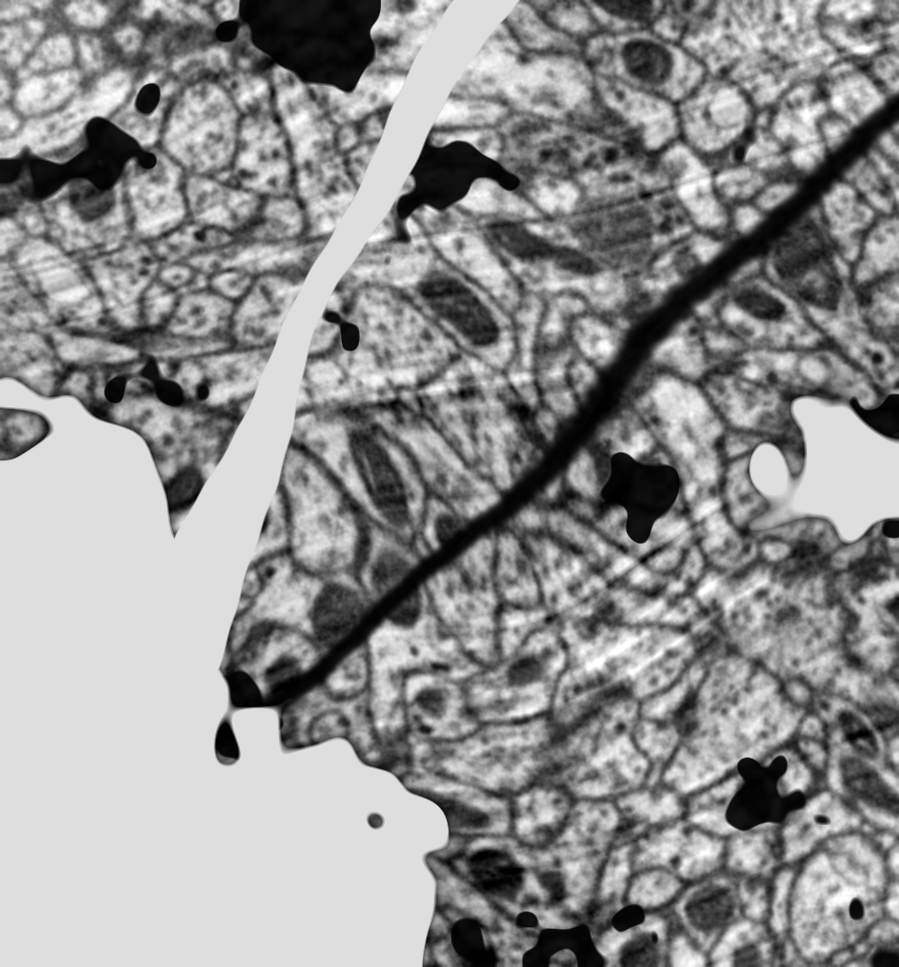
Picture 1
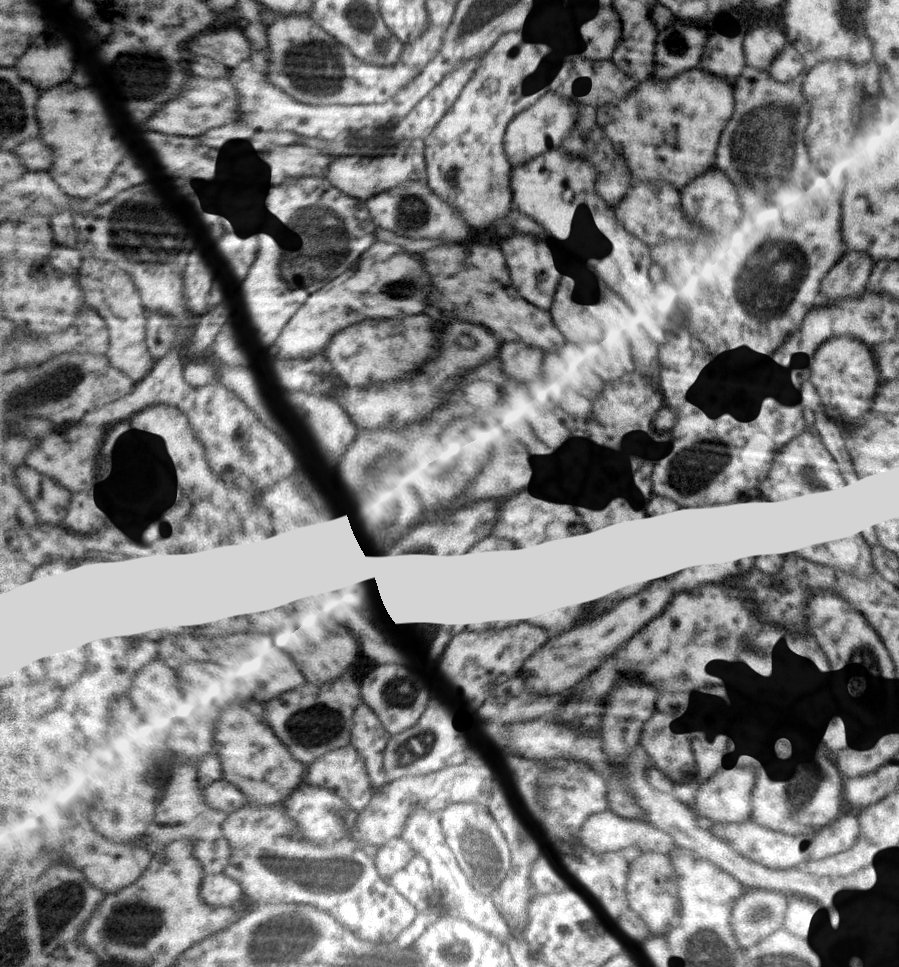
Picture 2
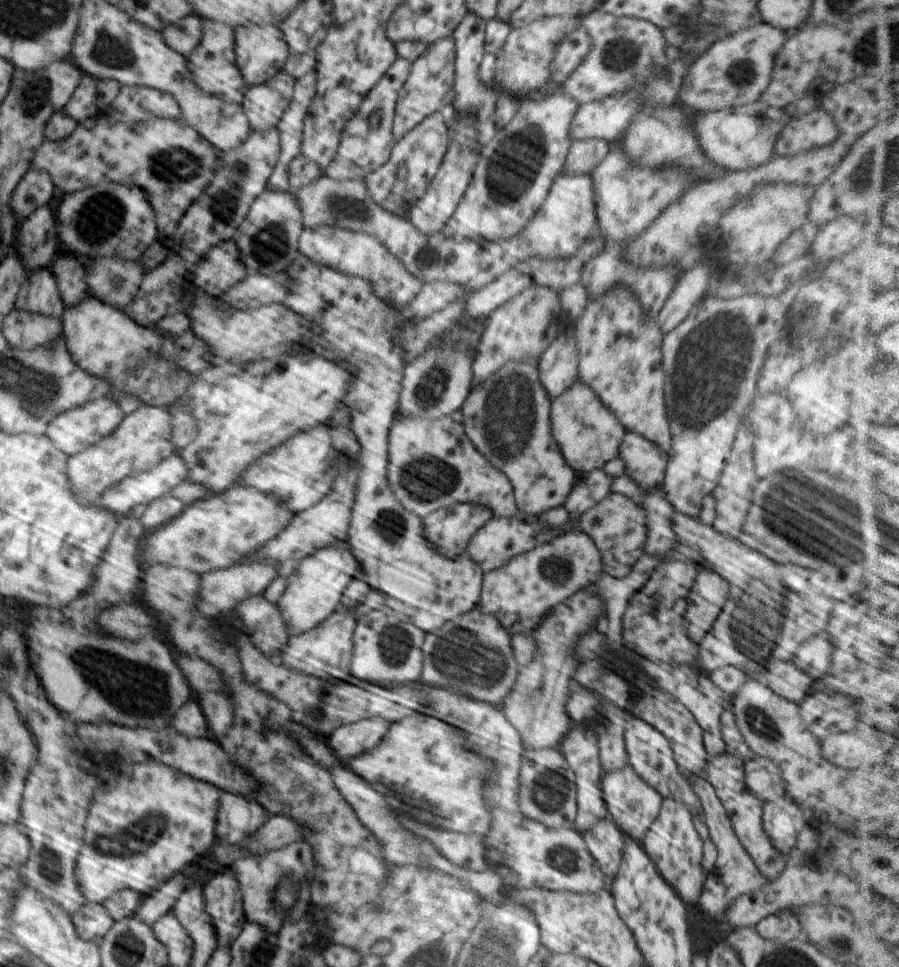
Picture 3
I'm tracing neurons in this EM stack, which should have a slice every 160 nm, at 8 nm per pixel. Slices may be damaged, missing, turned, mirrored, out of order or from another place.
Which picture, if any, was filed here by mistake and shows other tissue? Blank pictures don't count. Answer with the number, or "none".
none

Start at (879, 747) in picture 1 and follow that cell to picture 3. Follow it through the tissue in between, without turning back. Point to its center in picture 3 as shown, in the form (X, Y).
(54, 820)

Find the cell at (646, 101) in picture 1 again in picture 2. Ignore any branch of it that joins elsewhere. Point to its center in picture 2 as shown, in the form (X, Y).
(463, 149)

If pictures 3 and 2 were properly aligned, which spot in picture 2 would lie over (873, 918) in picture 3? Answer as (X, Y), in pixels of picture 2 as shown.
(19, 887)

